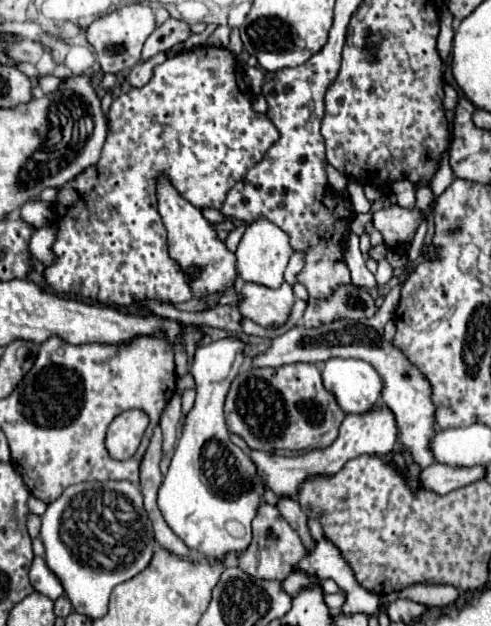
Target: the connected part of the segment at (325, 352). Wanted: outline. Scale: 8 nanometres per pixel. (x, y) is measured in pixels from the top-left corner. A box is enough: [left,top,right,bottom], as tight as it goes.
[252,261,434,467]

